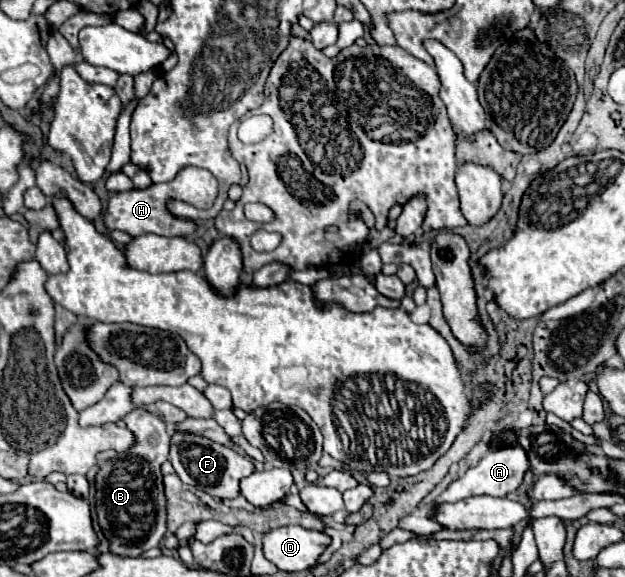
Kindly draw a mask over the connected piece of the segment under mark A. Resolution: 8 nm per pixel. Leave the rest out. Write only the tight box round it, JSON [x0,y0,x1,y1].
[434,446,528,506]

